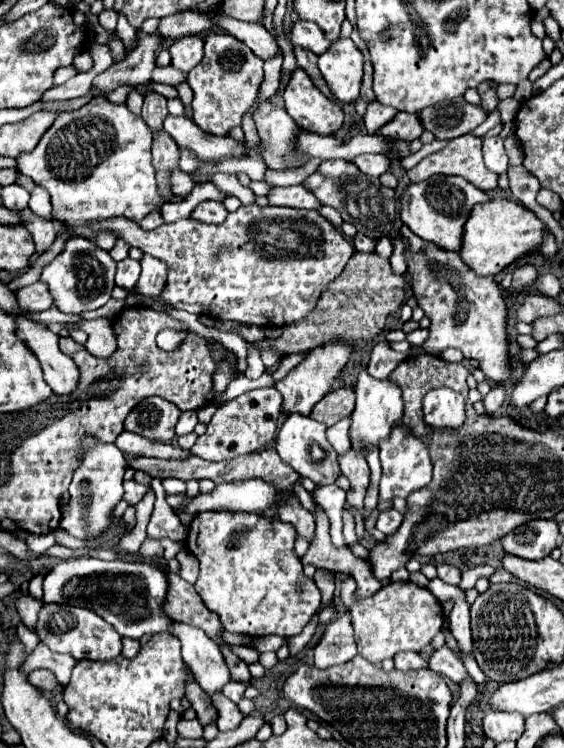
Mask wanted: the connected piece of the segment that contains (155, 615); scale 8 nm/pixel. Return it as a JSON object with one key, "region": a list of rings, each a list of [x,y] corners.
{"region":[[[84,556],[76,560],[62,560],[44,576],[44,602],[88,608],[110,622],[122,636],[140,640],[144,634],[148,634],[148,630],[166,630],[174,622],[162,612],[166,588],[168,580],[162,564],[146,560],[104,562]]]}

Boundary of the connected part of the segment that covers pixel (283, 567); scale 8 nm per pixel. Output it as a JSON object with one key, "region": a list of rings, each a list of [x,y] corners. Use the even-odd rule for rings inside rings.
{"region":[[[200,512],[194,516],[190,524],[190,534],[186,538],[188,550],[200,562],[200,578],[194,584],[196,592],[208,606],[208,610],[216,612],[228,632],[248,634],[248,636],[296,636],[310,622],[312,614],[320,606],[320,590],[318,586],[304,576],[300,558],[294,552],[296,530],[292,524],[284,524],[282,520],[250,514],[250,512]]]}

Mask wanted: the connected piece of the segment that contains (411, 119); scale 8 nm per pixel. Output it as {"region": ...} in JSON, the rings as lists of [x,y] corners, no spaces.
{"region":[[[398,112],[394,116],[394,120],[390,120],[386,126],[382,126],[378,130],[378,134],[388,136],[388,138],[402,138],[402,140],[414,140],[424,132],[418,114],[410,114],[410,112]]]}

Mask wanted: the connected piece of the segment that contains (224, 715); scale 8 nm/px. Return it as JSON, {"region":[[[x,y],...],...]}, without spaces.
{"region":[[[218,694],[214,700],[212,700],[212,704],[216,706],[216,710],[218,710],[218,728],[220,728],[220,732],[226,732],[226,730],[234,730],[240,722],[242,722],[242,718],[244,718],[244,714],[238,710],[238,706],[232,702],[232,700],[228,700],[226,696],[222,696],[222,694]]]}

